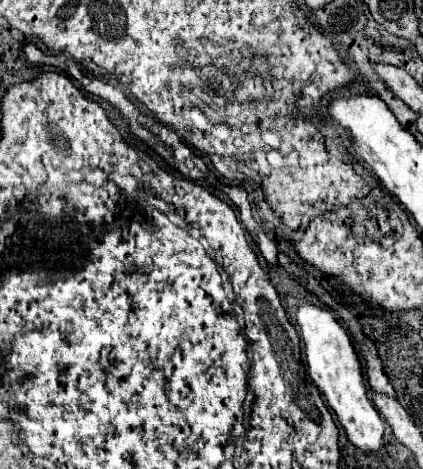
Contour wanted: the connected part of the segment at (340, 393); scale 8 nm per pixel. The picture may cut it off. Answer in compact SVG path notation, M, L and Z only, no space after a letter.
M309 301L299 303L297 325L301 327L301 339L305 343L305 357L309 367L307 371L317 389L327 399L329 407L335 411L341 427L347 433L347 439L363 451L379 449L383 445L383 419L375 409L371 397L367 395L361 375L361 363L347 331L339 325L339 321L333 317L329 309L323 309Z

